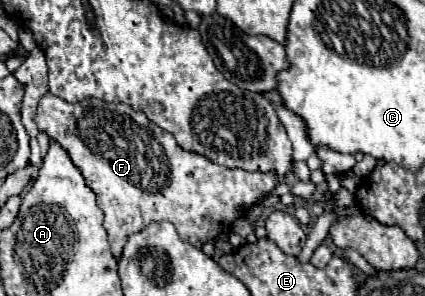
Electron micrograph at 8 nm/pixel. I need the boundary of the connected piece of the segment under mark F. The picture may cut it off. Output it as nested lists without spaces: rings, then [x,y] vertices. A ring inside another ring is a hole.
[[[51,92],[45,94],[37,108],[37,126],[45,130],[49,138],[57,140],[71,156],[73,164],[81,170],[87,186],[97,194],[97,204],[105,212],[105,230],[113,256],[119,260],[127,238],[143,230],[151,222],[171,222],[183,242],[201,248],[207,240],[217,238],[223,230],[229,232],[233,222],[253,208],[265,194],[269,194],[279,182],[277,172],[247,172],[241,168],[223,168],[197,152],[179,148],[175,138],[153,124],[143,112],[135,112],[127,104],[109,104],[97,98],[89,98],[77,104],[69,104]]]

